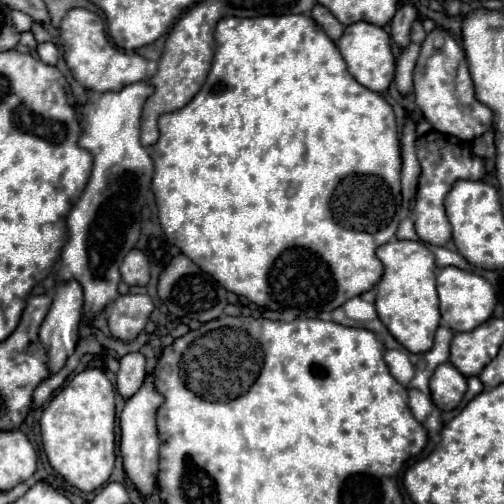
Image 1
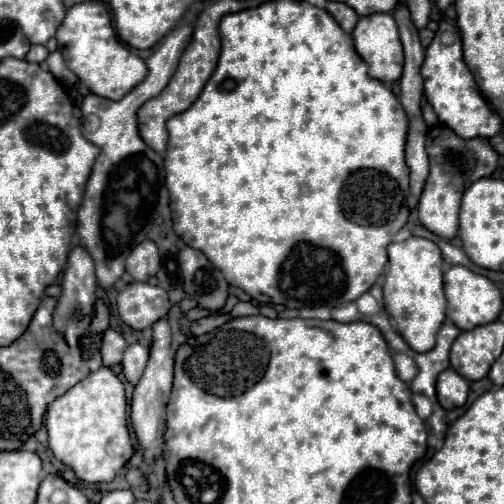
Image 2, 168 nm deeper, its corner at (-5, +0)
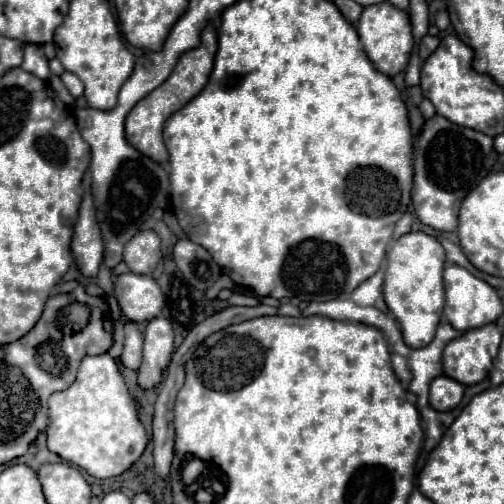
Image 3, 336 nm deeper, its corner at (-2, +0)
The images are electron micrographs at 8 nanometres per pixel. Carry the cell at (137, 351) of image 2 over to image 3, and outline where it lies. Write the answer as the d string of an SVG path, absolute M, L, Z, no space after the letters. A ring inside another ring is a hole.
M126 324L126 342L124 342L124 352L120 356L120 362L130 368L130 370L138 370L140 362L142 362L142 334L138 330L136 324Z

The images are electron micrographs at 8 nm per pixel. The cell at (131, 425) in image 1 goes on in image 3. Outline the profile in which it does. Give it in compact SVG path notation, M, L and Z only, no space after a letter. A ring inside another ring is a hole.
M164 316L148 322L144 332L144 360L138 370L140 388L156 388L162 382L162 374L170 364L174 352L174 332Z

